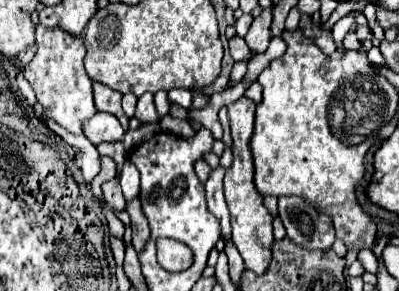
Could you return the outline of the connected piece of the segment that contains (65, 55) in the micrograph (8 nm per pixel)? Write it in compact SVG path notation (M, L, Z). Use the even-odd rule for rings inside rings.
M38 23L36 27L36 43L38 51L34 59L24 67L24 77L34 87L38 101L42 103L46 115L54 119L58 125L68 129L74 135L82 133L82 121L96 113L92 99L92 81L84 71L84 39L68 35L68 31L60 27L44 27Z

